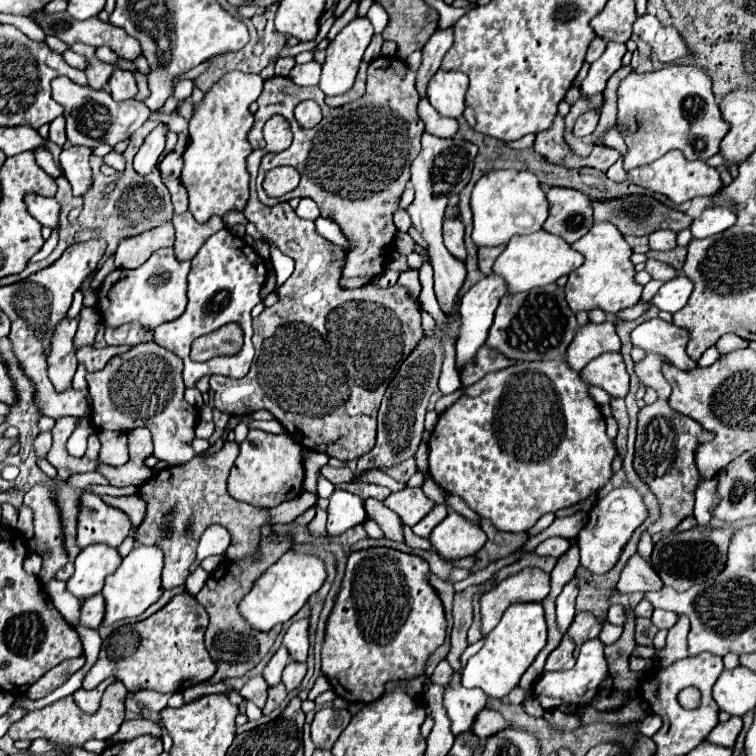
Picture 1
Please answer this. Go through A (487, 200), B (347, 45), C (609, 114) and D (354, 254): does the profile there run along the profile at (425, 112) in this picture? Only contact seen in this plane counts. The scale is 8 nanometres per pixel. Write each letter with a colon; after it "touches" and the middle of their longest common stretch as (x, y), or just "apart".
A: apart
B: apart
C: apart
D: touches (419, 116)

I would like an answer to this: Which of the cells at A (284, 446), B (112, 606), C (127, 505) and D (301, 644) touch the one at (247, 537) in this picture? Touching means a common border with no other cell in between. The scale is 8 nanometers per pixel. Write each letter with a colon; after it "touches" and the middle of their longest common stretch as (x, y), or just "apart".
A: touches (248, 502)
B: touches (164, 560)
C: touches (146, 510)
D: apart

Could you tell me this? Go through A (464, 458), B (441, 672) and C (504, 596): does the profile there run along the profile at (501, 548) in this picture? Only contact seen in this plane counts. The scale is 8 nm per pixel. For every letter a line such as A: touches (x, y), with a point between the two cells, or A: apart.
A: touches (493, 524)
B: apart
C: apart

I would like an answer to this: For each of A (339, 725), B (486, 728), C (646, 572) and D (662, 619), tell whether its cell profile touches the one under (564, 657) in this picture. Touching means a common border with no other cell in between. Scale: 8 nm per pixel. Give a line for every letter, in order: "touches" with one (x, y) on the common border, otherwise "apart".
A: apart
B: apart
C: apart
D: apart

